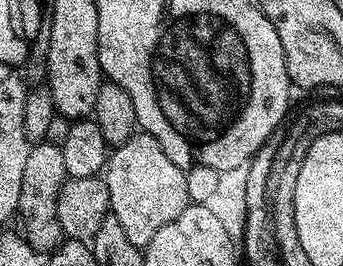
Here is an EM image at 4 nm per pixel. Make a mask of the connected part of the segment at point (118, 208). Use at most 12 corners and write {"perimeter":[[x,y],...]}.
{"perimeter":[[136,131],[108,155],[110,215],[133,246],[187,208],[186,171]]}

